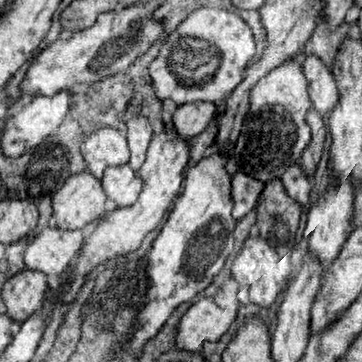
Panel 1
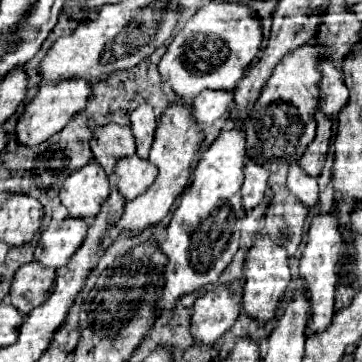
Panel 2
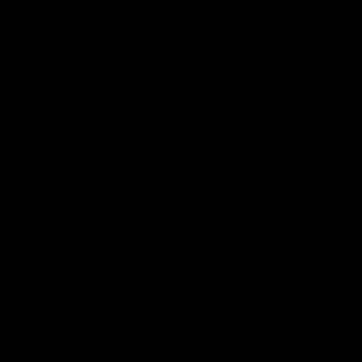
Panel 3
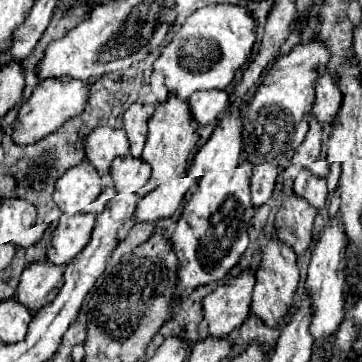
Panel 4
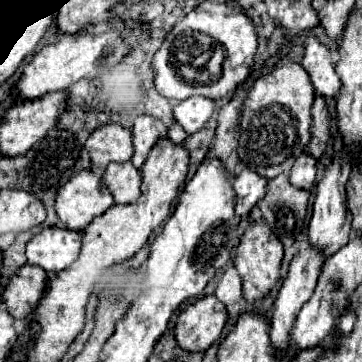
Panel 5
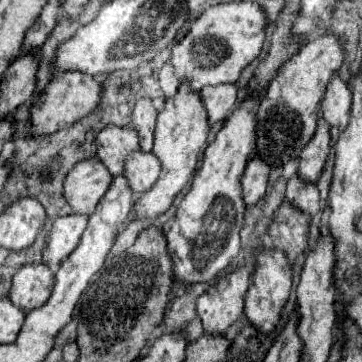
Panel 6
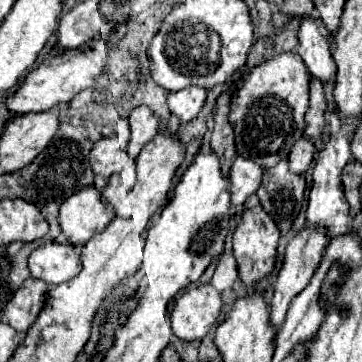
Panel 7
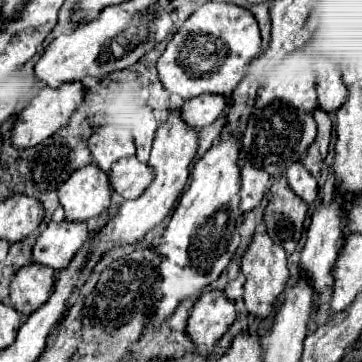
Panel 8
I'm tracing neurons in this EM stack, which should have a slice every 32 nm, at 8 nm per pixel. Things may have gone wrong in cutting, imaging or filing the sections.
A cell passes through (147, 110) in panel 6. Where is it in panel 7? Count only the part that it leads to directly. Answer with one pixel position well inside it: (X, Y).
(144, 126)

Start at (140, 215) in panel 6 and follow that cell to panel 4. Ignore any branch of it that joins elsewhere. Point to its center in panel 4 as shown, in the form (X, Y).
(172, 135)

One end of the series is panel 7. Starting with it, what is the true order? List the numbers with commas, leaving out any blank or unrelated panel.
7, 5, 1, 8, 2, 4, 6

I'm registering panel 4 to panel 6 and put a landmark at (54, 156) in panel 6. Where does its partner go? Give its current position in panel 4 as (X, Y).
(46, 158)

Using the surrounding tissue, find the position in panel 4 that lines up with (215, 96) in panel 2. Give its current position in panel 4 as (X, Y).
(207, 98)

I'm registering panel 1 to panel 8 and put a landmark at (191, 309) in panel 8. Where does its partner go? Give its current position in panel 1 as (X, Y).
(185, 314)

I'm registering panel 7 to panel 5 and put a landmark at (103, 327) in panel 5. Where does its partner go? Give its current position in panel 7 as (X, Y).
(106, 339)

